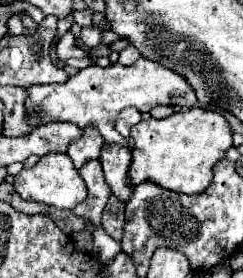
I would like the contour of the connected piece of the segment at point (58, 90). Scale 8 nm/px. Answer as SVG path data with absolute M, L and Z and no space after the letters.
M145 58L137 60L131 66L123 66L115 62L107 68L101 68L93 64L89 68L79 70L75 76L69 76L65 84L29 86L27 98L25 98L27 114L37 114L39 124L71 122L71 124L77 124L79 128L95 124L106 143L123 144L130 148L133 148L134 140L122 137L113 128L117 114L127 106L134 106L139 112L150 112L151 108L159 104L193 108L195 96L193 96L193 90L189 90L189 84L185 82L185 78L179 78L177 72L165 66L153 64L151 60L145 60Z

